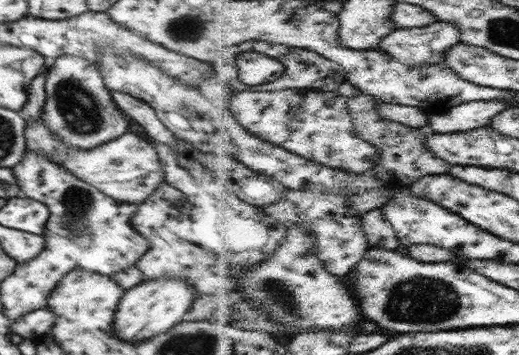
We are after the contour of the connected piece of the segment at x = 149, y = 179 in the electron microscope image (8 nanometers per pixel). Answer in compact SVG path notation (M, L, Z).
M42 120L27 121L25 142L28 150L36 150L44 157L64 166L77 178L88 182L115 200L140 204L146 201L164 181L164 170L158 161L156 148L150 145L150 139L142 141L130 131L94 149L74 149L61 143Z

